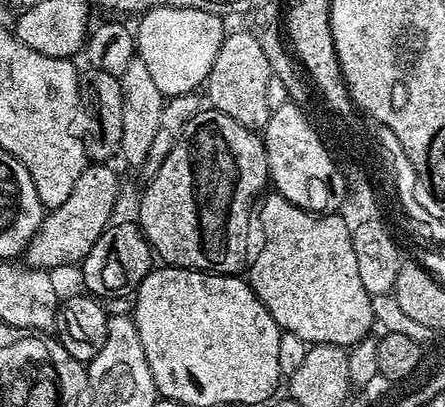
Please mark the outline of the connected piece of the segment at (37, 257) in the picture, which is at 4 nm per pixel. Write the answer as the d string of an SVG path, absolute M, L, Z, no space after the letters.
M95 161L83 168L73 193L61 205L50 208L44 214L35 236L29 241L25 252L25 263L29 267L56 269L82 264L84 257L97 245L97 237L112 222L115 198L119 195L119 175L103 161Z

